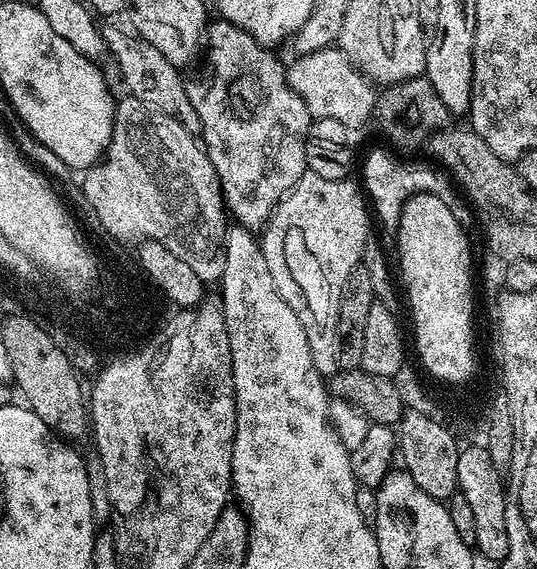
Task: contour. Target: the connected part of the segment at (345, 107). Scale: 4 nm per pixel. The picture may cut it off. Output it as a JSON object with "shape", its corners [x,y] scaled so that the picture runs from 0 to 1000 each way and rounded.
{"shape":[[[616,79],[572,97],[555,97],[547,112],[533,118],[536,149],[574,185],[579,211],[616,209],[654,227],[691,214],[696,200],[700,153],[648,98],[628,81]]]}

